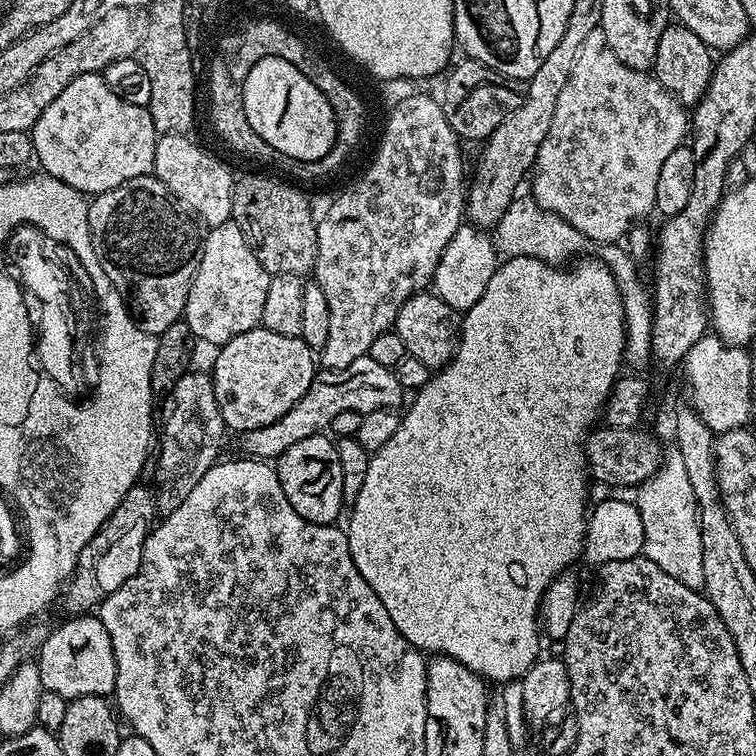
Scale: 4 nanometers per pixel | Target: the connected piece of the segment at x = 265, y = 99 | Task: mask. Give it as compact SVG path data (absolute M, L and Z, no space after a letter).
M264 56L242 77L242 102L256 134L274 150L292 159L317 160L336 144L336 119L330 102L315 80L290 62Z

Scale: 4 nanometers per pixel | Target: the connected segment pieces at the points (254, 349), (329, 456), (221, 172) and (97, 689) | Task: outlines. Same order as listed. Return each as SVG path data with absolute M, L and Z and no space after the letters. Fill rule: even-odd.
M257 326L246 330L246 334L238 334L238 338L230 338L230 342L219 345L216 361L210 367L214 398L218 402L218 410L222 410L225 429L243 434L250 430L258 430L270 426L270 422L278 422L306 390L310 390L310 382L318 371L318 360L314 349L306 346L299 336L274 334L274 330L266 330Z
M321 434L294 442L290 450L278 457L274 467L290 506L294 506L302 518L312 524L336 524L339 521L346 501L342 490L342 462L338 462L338 450L331 435Z
M179 132L161 135L157 139L156 149L154 150L152 172L170 190L170 194L179 204L183 204L200 221L201 225L207 226L209 229L217 228L232 220L232 186L234 175L232 176L231 170L214 153L207 152L200 144L195 144L191 140L192 138L191 135Z
M76 614L48 633L46 642L42 642L38 653L40 677L45 692L53 692L63 700L77 700L83 696L111 697L116 690L116 659L114 646L110 642L110 634L106 634L106 626L102 626L99 615Z

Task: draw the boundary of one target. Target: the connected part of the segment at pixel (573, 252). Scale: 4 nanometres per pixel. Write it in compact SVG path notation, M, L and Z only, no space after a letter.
M528 194L517 195L516 199L510 202L510 206L506 206L506 214L502 214L502 218L496 223L494 229L494 243L497 253L505 257L525 256L557 266L568 262L568 259L571 261L587 253L584 251L590 248L590 241L581 232L574 230L570 222L538 206L538 202Z

